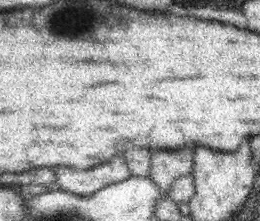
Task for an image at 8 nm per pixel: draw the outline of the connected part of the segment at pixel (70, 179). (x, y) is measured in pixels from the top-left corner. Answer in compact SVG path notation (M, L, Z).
M114 156L108 162L94 166L90 170L64 166L56 172L58 180L53 186L79 196L91 196L103 190L106 186L123 182L130 176L131 172L124 156Z

